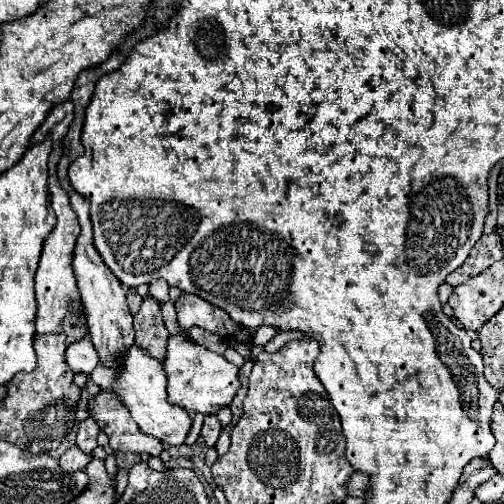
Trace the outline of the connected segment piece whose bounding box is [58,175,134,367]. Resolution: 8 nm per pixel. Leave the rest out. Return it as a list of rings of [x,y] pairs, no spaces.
[[[58,175],[62,187],[70,195],[70,205],[78,215],[80,221],[80,235],[76,241],[74,249],[74,273],[80,289],[80,297],[86,307],[86,319],[88,319],[88,329],[90,329],[90,339],[100,355],[100,359],[108,365],[114,367],[120,351],[126,351],[134,343],[134,327],[132,327],[132,315],[126,303],[126,289],[116,281],[116,275],[100,261],[100,253],[96,253],[96,247],[92,245],[92,221],[90,221],[90,205],[80,193],[76,193],[68,181],[68,175]]]

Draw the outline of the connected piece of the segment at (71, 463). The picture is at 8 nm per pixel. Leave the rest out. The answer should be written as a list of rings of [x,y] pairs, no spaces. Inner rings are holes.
[[[70,447],[62,457],[60,457],[60,467],[66,471],[66,473],[74,473],[74,471],[82,471],[86,465],[88,465],[88,461],[90,461],[92,457],[90,455],[86,455],[86,453],[82,453],[78,447]]]

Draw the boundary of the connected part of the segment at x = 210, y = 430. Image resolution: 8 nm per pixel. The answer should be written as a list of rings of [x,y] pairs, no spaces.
[[[208,415],[208,417],[204,417],[204,425],[202,425],[202,437],[204,437],[204,441],[206,441],[206,445],[208,447],[212,447],[212,445],[216,445],[216,441],[218,441],[218,435],[220,435],[220,421],[218,421],[218,417],[216,415]]]

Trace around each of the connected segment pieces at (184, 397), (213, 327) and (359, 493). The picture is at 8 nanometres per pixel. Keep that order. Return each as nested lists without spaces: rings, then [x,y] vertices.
[[[186,333],[168,337],[164,371],[168,375],[168,401],[186,409],[188,413],[216,413],[220,407],[232,403],[232,397],[240,387],[238,367],[234,367],[222,355],[216,355],[206,347],[194,343]]]
[[[192,293],[180,295],[180,299],[176,301],[176,315],[182,329],[190,329],[196,325],[226,339],[232,337],[238,329],[238,325],[228,317],[228,313],[200,297],[194,297]]]
[[[354,473],[348,481],[346,481],[346,487],[348,487],[348,495],[350,497],[364,497],[366,489],[368,489],[368,477],[364,473]]]

